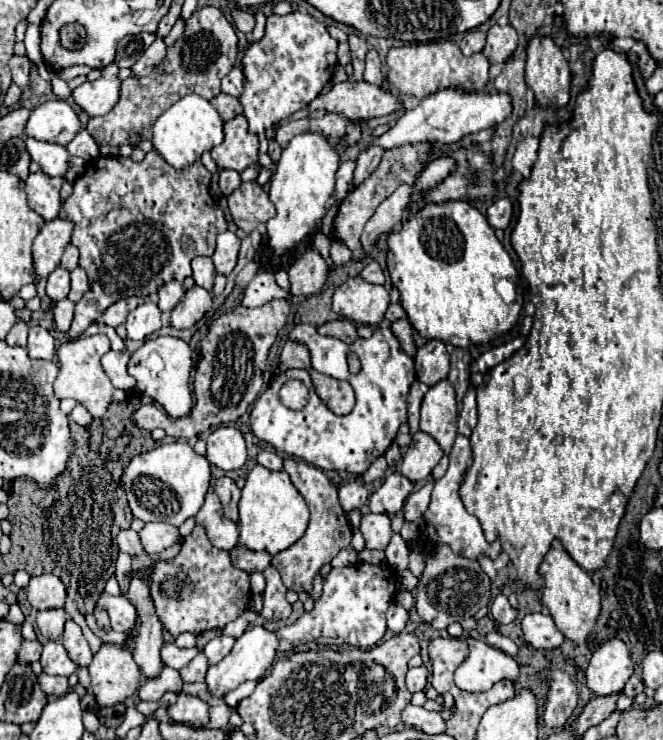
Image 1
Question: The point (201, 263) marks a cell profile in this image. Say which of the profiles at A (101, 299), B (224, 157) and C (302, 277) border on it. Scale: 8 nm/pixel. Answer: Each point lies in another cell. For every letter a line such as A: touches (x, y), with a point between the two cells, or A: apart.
A: touches (194, 258)
B: apart
C: apart

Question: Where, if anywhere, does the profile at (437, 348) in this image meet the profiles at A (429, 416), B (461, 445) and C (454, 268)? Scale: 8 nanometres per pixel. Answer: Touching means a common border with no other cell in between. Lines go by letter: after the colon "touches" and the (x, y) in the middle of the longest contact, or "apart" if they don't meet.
A: touches (438, 381)
B: apart
C: touches (437, 339)

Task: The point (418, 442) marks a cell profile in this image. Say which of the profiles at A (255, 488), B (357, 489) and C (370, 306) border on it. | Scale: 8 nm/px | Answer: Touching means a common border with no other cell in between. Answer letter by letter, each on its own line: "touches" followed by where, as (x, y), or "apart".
A: apart
B: apart
C: apart

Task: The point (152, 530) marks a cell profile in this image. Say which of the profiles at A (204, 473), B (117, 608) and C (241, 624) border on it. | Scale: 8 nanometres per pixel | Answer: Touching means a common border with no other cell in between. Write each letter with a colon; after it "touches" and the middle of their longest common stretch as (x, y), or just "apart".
A: touches (163, 521)
B: apart
C: apart

